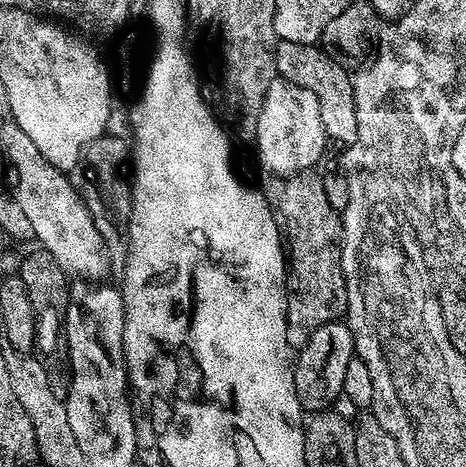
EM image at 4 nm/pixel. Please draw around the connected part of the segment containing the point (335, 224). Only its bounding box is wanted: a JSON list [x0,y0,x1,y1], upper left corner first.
[259,171,348,350]

